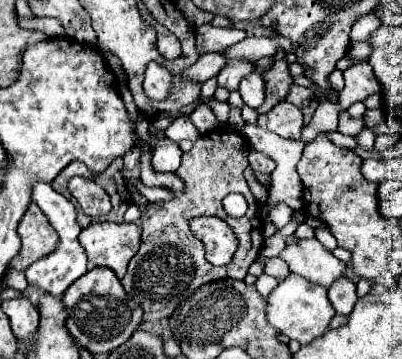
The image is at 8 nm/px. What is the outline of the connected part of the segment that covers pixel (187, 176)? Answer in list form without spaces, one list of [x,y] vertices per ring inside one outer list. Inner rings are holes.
[[[219,126],[201,136],[193,148],[183,154],[183,160],[181,160],[181,166],[179,170],[175,172],[183,182],[185,182],[185,188],[183,188],[183,194],[181,196],[175,196],[171,200],[161,200],[161,202],[149,202],[147,204],[147,212],[143,214],[141,218],[141,248],[139,252],[131,258],[129,262],[129,268],[127,268],[127,274],[123,276],[123,288],[127,292],[127,296],[133,300],[133,302],[139,302],[139,306],[143,308],[143,322],[147,320],[161,320],[161,318],[169,318],[177,304],[183,302],[185,298],[189,298],[199,286],[203,284],[209,284],[209,282],[215,282],[215,280],[223,280],[223,278],[237,278],[237,280],[243,280],[247,276],[247,268],[257,260],[259,256],[259,250],[261,250],[261,244],[263,244],[263,238],[261,238],[261,220],[259,220],[259,214],[257,214],[257,202],[243,178],[243,170],[247,166],[247,144],[243,142],[241,136],[237,136],[233,130],[229,128],[223,128],[219,130]],[[231,192],[241,192],[245,196],[245,200],[249,202],[249,210],[247,210],[247,216],[241,216],[237,220],[231,220],[225,210],[223,210],[222,200],[231,194]],[[195,216],[219,216],[223,218],[237,234],[237,240],[239,240],[239,248],[231,260],[231,264],[223,266],[223,268],[217,268],[217,266],[211,266],[207,260],[205,260],[205,250],[203,250],[203,244],[189,232],[189,220],[195,218]]]

